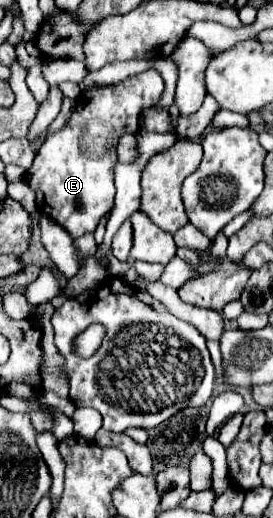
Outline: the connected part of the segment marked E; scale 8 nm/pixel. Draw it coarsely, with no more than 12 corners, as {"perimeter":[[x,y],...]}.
{"perimeter":[[158,70],[86,90],[26,182],[72,238],[114,206],[116,146]]}

